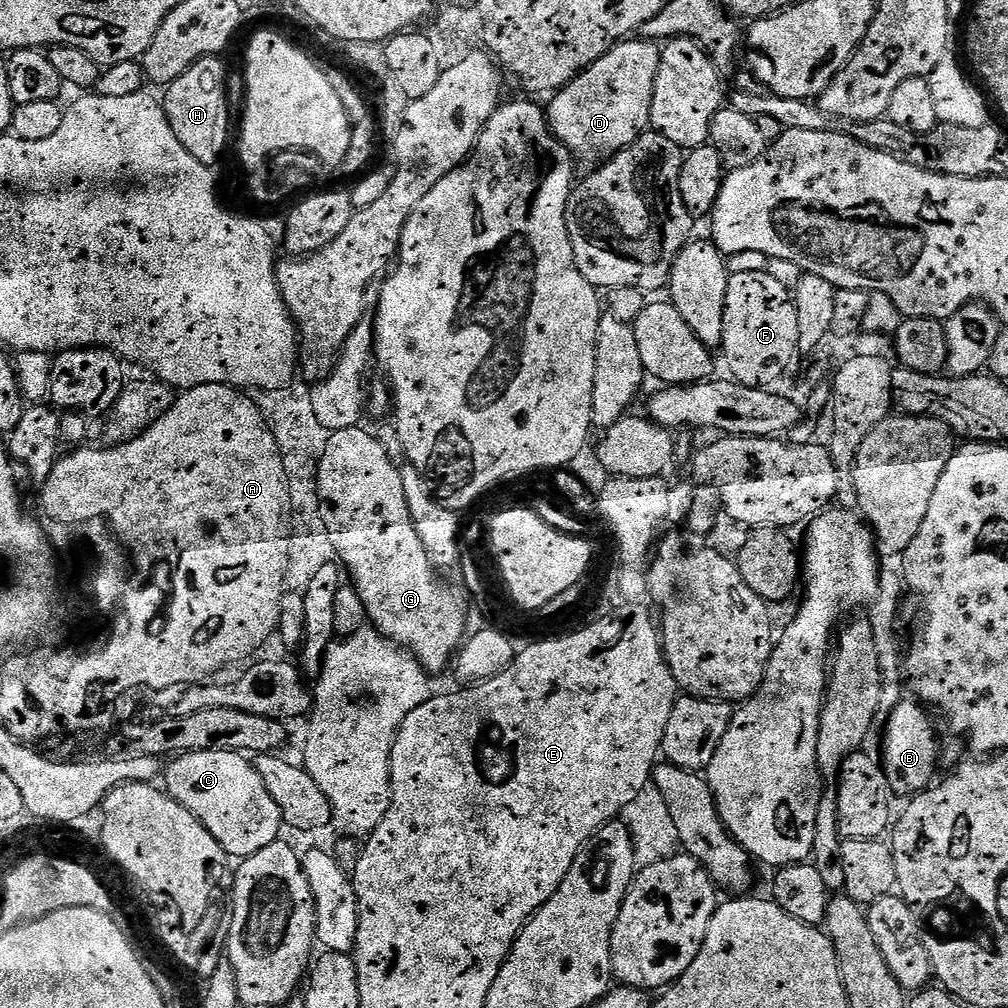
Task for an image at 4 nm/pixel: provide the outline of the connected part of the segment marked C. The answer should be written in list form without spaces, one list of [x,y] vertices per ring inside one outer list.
[[[206,750],[205,752],[185,752],[177,755],[171,761],[172,765],[167,765],[166,771],[162,776],[162,784],[169,796],[173,796],[175,800],[180,803],[186,810],[190,810],[190,814],[194,814],[194,818],[198,818],[198,822],[202,822],[202,826],[206,826],[208,833],[217,840],[222,846],[222,850],[228,853],[232,858],[243,858],[246,856],[253,856],[258,854],[258,850],[266,850],[266,846],[270,846],[278,839],[281,839],[282,833],[280,828],[285,827],[282,814],[278,810],[278,802],[274,802],[274,798],[270,798],[270,790],[266,790],[266,782],[262,782],[262,778],[258,774],[255,763],[247,755],[239,752],[223,752],[222,750]]]

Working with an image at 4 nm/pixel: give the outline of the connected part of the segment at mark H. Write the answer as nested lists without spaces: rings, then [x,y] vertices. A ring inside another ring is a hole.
[[[203,56],[186,74],[167,85],[168,93],[162,96],[164,113],[178,142],[198,162],[209,166],[216,166],[228,144],[228,92],[224,89],[228,84],[228,68],[222,61],[220,56]]]

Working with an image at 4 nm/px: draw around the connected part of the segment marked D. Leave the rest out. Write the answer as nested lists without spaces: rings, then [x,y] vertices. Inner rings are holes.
[[[629,38],[619,44],[612,45],[612,49],[602,58],[598,58],[589,68],[584,69],[579,76],[576,76],[569,84],[565,84],[551,97],[552,105],[547,105],[546,115],[548,117],[548,127],[551,128],[560,141],[571,150],[573,157],[588,166],[599,166],[606,160],[611,160],[613,156],[618,155],[624,148],[629,148],[639,136],[649,127],[648,119],[650,118],[650,102],[654,98],[654,80],[658,74],[658,62],[660,61],[661,45],[659,43],[646,40],[643,38]]]

